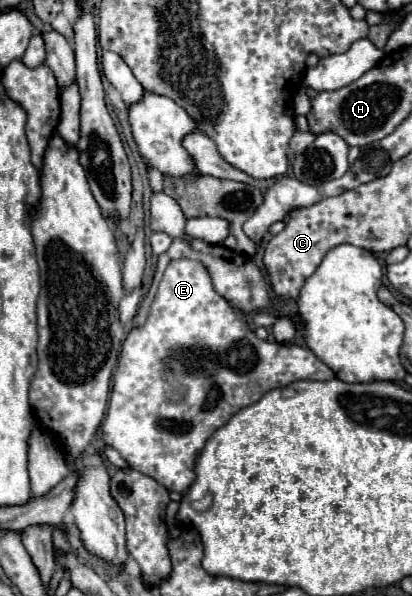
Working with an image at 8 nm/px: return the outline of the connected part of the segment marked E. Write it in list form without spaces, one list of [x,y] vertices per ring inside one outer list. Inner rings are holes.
[[[171,260],[151,304],[147,322],[141,328],[133,328],[123,342],[119,366],[113,374],[107,416],[101,424],[103,440],[113,446],[131,468],[157,480],[167,490],[183,494],[195,480],[195,460],[205,442],[221,424],[229,422],[233,412],[257,402],[269,388],[285,386],[291,380],[331,380],[333,376],[333,370],[307,348],[259,342],[245,314],[215,292],[209,270],[201,262]],[[167,390],[183,390],[183,396],[167,400]]]

